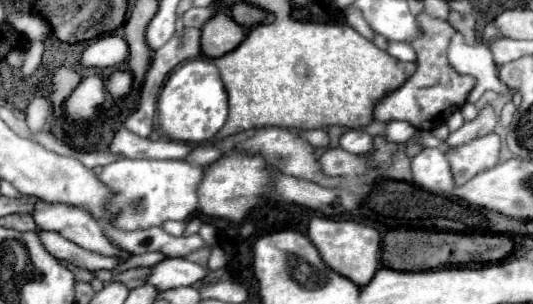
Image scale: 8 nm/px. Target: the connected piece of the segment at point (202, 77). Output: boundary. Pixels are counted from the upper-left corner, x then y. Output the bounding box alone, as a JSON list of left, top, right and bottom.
[159,59,227,143]

